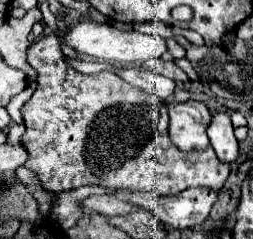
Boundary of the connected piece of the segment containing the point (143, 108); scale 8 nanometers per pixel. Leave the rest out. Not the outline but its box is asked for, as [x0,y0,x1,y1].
[22,33,230,196]

